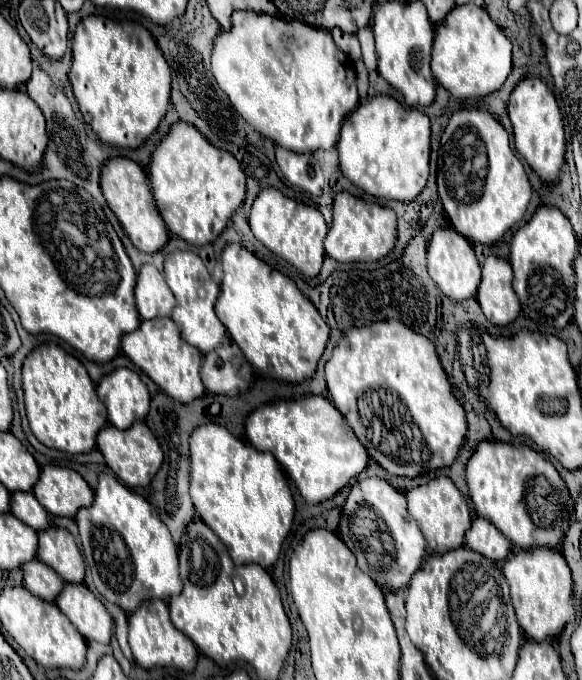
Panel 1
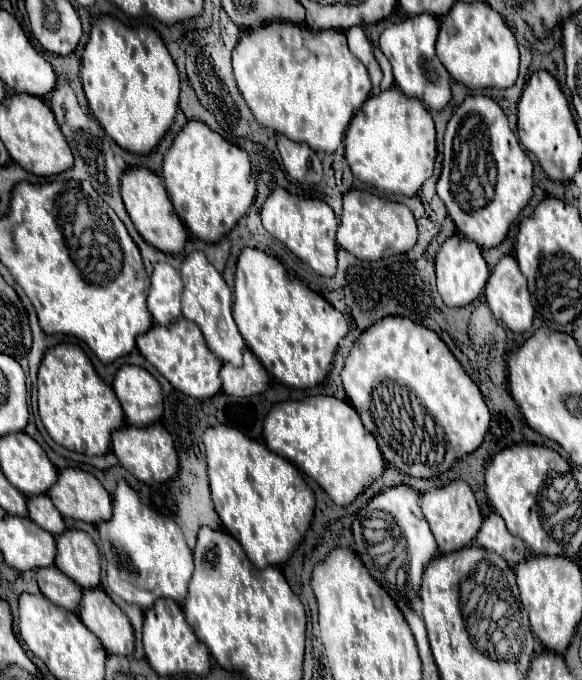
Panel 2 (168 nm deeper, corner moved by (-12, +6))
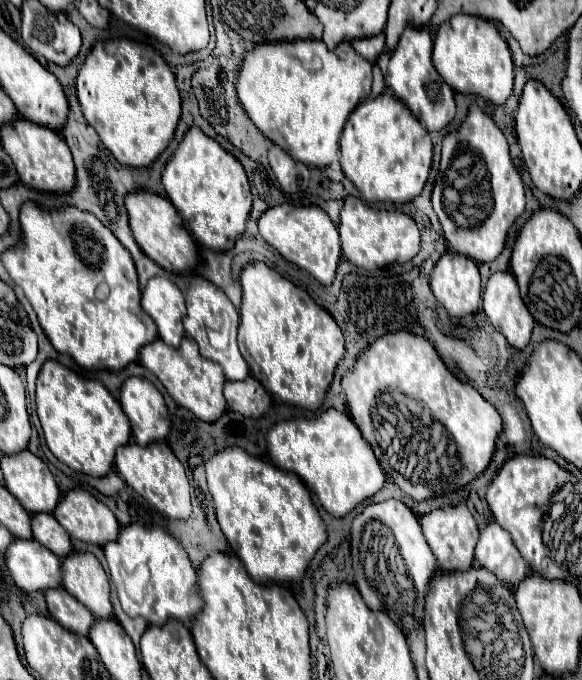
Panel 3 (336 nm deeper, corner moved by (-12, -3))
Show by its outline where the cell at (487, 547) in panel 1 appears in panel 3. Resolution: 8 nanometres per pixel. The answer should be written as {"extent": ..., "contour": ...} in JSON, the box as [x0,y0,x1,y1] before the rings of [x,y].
{"extent":[474,522,528,588],"contour":[[[488,522],[480,532],[474,560],[478,566],[484,566],[492,574],[496,574],[500,582],[512,588],[518,586],[528,574],[528,564],[516,550],[510,534],[496,522]]]}

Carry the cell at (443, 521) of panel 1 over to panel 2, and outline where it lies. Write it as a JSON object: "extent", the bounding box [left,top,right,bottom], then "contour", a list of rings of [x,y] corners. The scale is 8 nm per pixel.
{"extent":[422,479,482,553],"contour":[[[454,479],[444,487],[436,487],[422,493],[422,513],[426,521],[430,523],[430,529],[436,537],[440,553],[452,553],[452,551],[468,547],[482,525],[482,515],[476,505],[476,497],[470,485],[462,479]]]}

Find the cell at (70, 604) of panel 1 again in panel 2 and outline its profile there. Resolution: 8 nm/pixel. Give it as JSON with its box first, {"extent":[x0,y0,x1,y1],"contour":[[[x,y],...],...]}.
{"extent":[78,589,134,657],"contour":[[[84,589],[78,617],[102,641],[108,653],[130,657],[134,651],[134,633],[128,617],[104,593],[104,589]]]}

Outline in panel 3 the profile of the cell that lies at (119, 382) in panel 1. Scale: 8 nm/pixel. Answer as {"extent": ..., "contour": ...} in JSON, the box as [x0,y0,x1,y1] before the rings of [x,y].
{"extent":[120,378,170,444],"contour":[[[128,378],[120,390],[120,404],[132,424],[136,444],[162,442],[170,434],[170,414],[162,394],[146,378]]]}

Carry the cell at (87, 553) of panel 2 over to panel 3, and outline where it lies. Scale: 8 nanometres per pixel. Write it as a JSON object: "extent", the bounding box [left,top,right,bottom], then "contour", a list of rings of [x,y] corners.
{"extent":[62,552,114,618],"contour":[[[72,552],[62,560],[62,574],[62,586],[96,618],[114,618],[110,580],[94,554]]]}

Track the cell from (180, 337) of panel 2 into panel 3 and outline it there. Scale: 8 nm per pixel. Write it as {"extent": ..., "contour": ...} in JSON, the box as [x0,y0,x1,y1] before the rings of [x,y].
{"extent":[140,338,226,422],"contour":[[[184,338],[182,346],[178,350],[164,344],[162,340],[154,340],[140,350],[140,362],[152,374],[158,376],[158,380],[164,384],[166,392],[174,398],[174,402],[178,406],[188,408],[202,422],[216,422],[216,418],[220,418],[224,414],[226,402],[224,402],[222,388],[224,388],[226,378],[222,374],[222,368],[220,368],[220,364],[216,364],[212,360],[202,360],[194,340]]]}

